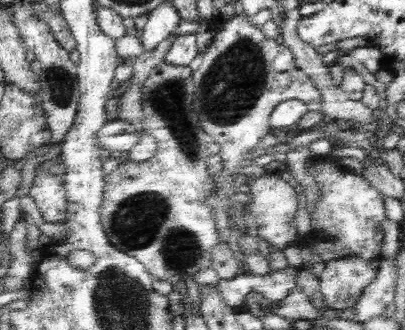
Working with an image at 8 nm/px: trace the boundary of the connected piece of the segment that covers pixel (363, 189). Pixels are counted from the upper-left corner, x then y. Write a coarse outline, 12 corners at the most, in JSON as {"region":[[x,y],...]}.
{"region":[[327,158],[307,165],[318,197],[313,231],[323,241],[296,285],[327,307],[318,262],[375,260],[386,198],[361,174]]}

